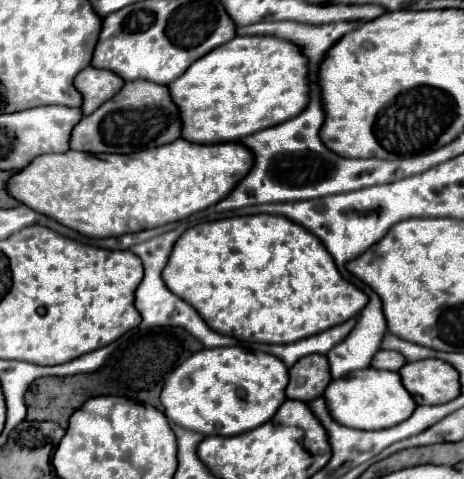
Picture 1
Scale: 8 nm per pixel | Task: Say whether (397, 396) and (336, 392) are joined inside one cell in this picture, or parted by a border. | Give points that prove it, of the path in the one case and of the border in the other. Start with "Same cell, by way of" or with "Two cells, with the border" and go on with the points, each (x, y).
Same cell, by way of (396, 400), (381, 394), (347, 390)

